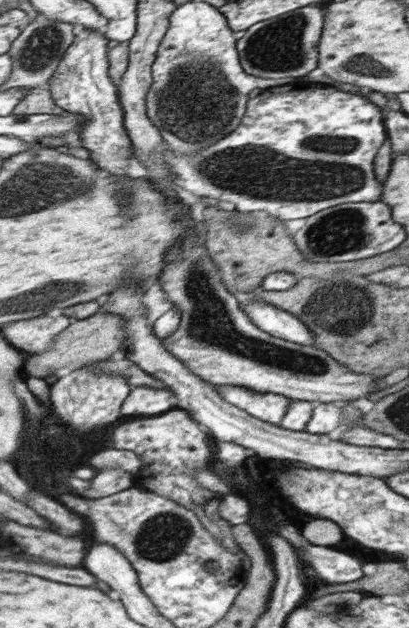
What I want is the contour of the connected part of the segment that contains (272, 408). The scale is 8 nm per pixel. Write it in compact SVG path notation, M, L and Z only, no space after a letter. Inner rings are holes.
M212 384L221 397L230 404L245 410L265 422L279 425L293 399L284 395L254 392L245 387Z

